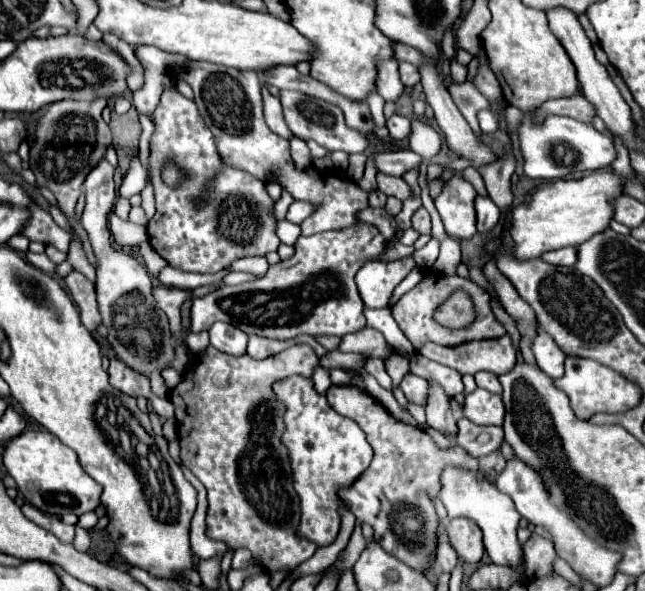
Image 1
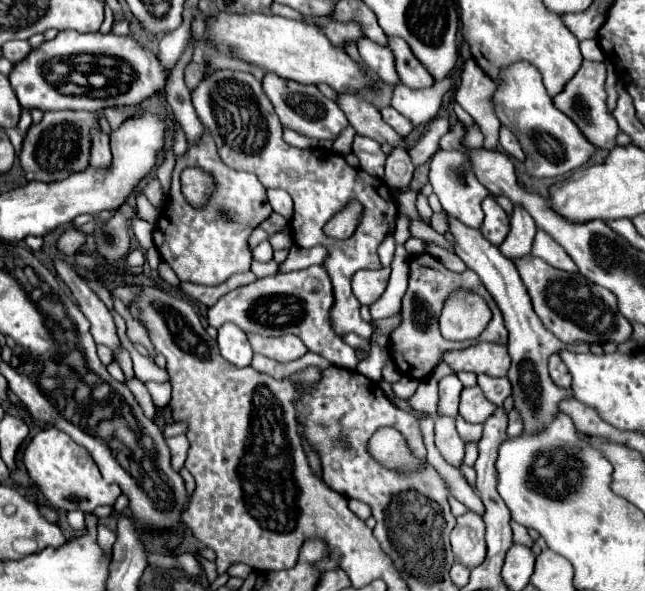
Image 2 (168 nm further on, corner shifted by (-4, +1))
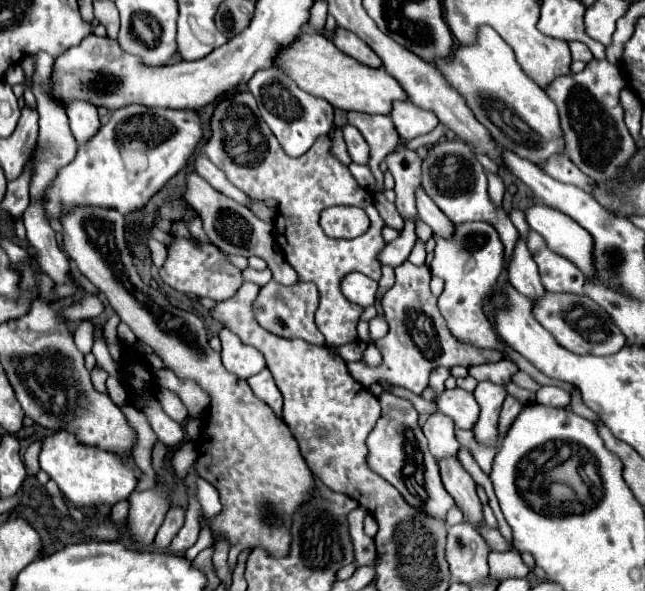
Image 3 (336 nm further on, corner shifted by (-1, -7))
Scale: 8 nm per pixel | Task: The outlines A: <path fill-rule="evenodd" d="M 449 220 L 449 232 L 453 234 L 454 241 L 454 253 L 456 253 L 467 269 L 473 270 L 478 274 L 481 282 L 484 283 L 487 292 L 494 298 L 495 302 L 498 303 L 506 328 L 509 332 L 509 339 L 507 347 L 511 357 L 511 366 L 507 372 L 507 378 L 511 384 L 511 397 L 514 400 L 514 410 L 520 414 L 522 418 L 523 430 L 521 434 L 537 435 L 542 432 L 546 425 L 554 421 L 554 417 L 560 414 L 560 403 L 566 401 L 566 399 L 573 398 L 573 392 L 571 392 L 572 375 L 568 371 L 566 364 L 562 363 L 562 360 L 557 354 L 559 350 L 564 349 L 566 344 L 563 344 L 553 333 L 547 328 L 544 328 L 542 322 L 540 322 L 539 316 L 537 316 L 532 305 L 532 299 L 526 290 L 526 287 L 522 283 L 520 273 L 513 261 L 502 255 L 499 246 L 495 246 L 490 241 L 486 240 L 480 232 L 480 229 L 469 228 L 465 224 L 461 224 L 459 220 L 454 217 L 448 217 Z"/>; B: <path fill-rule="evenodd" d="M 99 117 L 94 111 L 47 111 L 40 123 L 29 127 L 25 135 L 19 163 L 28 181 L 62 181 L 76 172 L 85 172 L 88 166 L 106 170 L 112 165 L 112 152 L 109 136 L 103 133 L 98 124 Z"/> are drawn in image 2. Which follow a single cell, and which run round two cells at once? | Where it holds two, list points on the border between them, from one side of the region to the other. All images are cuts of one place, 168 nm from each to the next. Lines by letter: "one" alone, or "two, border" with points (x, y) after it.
A: two, border (556, 353), (554, 352), (548, 358), (549, 377), (559, 386), (570, 389)
B: two, border (98, 129), (95, 129), (90, 134), (89, 162), (91, 164)

